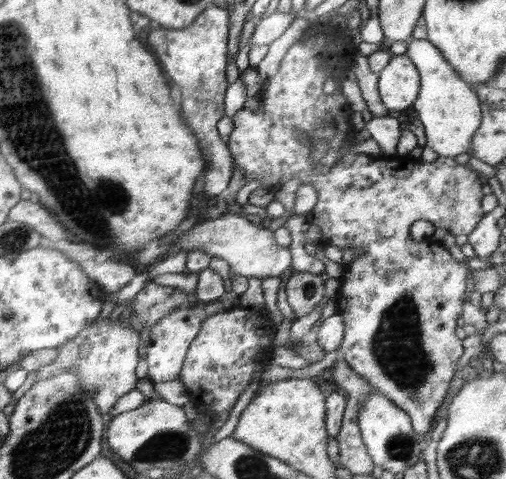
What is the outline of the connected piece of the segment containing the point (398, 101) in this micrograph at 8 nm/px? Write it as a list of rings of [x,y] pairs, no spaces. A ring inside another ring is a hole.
[[[393,55],[379,71],[378,89],[383,104],[398,114],[417,101],[421,74],[408,55]]]

